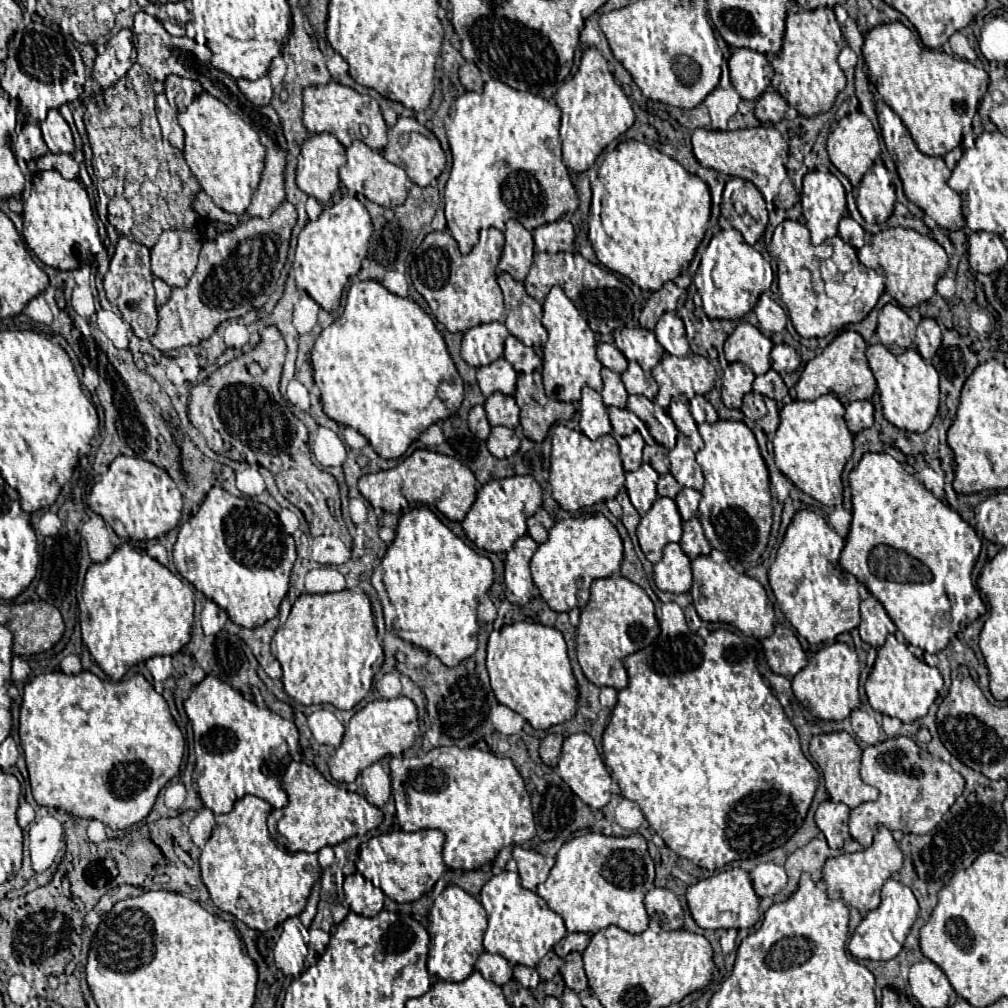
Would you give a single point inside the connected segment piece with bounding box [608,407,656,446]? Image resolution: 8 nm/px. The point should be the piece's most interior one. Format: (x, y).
(624, 422)

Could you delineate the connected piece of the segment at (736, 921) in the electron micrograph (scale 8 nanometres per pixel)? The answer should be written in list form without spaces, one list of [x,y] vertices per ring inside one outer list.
[[[741,868],[723,870],[711,878],[699,880],[687,890],[687,904],[693,914],[693,920],[701,928],[753,928],[759,922],[759,896],[753,890],[749,872]]]

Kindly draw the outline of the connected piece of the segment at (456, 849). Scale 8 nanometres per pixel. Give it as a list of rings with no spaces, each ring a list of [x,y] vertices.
[[[476,746],[433,748],[425,756],[395,756],[391,760],[391,790],[397,806],[397,820],[405,832],[437,828],[445,834],[443,858],[453,870],[475,870],[493,862],[503,846],[523,844],[535,836],[531,796],[511,758],[499,758]]]

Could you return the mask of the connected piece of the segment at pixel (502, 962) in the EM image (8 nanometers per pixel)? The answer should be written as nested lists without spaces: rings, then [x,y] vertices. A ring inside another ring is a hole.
[[[483,952],[475,964],[475,970],[483,974],[485,980],[491,980],[499,986],[507,984],[513,978],[513,968],[509,966],[509,962],[499,956],[499,954],[491,954],[491,952]]]

